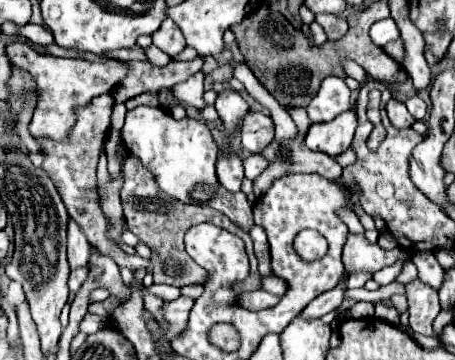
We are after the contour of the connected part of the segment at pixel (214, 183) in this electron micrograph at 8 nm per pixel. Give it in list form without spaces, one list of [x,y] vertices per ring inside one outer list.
[[[135,107],[127,111],[125,127],[121,131],[125,149],[139,157],[141,163],[155,175],[157,185],[167,195],[179,199],[181,203],[203,205],[221,211],[227,215],[237,227],[249,231],[253,223],[251,205],[245,193],[231,193],[221,187],[215,175],[215,161],[217,161],[217,143],[211,137],[209,127],[203,121],[185,117],[181,121],[173,119],[161,107]]]

